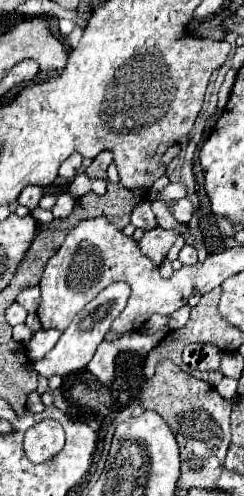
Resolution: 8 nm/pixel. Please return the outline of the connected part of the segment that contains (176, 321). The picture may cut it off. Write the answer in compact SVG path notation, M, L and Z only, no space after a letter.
M182 306L178 312L174 312L170 316L170 328L176 330L176 328L182 328L186 322L188 322L188 316L190 316L190 306Z

